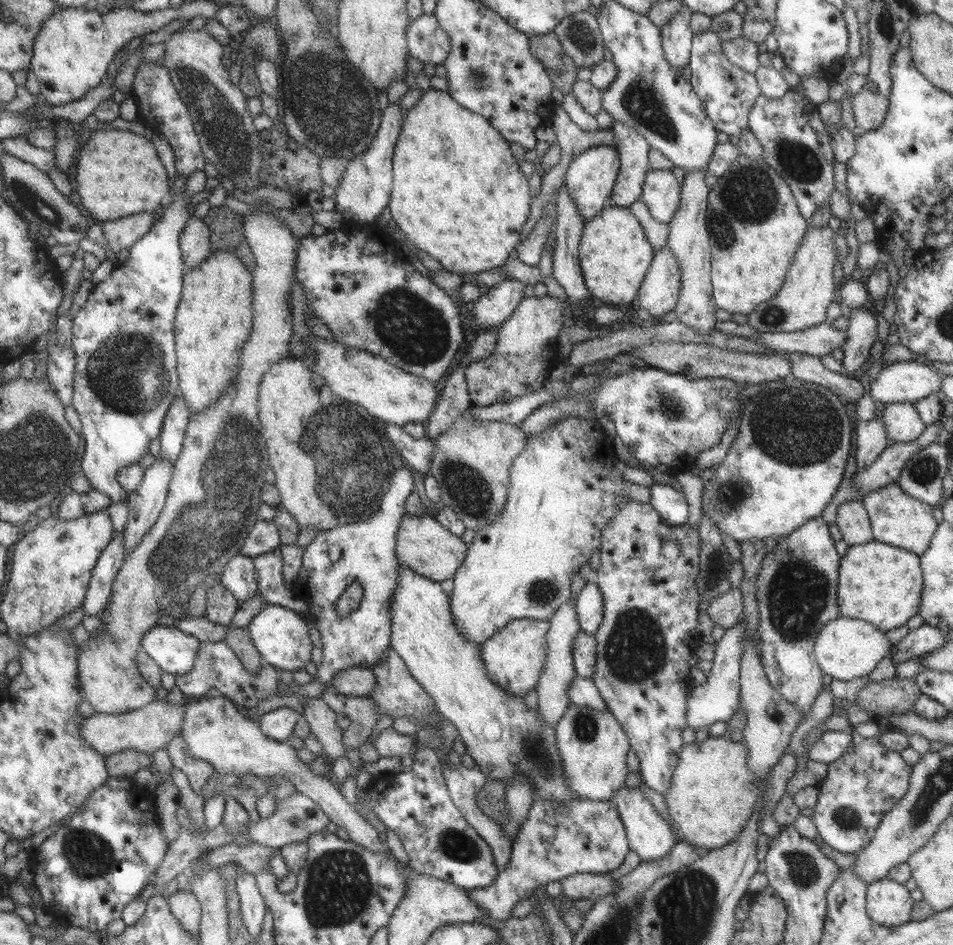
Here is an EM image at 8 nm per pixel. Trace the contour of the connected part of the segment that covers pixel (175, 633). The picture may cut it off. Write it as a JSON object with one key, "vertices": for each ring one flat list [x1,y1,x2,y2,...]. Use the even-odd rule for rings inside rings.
{"vertices":[[175,625,152,626,141,639,142,651,163,673,181,675,191,671,200,640]]}

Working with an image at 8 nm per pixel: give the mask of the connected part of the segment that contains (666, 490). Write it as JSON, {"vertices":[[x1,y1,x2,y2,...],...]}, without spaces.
{"vertices":[[656,484,648,486,649,500,647,504,657,511,657,514,669,526,681,526,687,521,688,504,684,494,671,485]]}

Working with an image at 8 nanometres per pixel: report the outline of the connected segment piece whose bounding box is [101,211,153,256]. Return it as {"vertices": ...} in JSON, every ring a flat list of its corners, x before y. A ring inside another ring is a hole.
{"vertices":[[140,212,122,216,115,220,101,222,101,232,103,233,106,248,117,256,121,248,129,249,134,242,138,241,153,224,152,212]]}

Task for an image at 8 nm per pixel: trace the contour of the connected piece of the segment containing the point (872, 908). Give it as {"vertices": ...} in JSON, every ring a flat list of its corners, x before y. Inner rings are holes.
{"vertices":[[881,878,866,887,865,910,873,924,897,926,910,921,914,901,904,885]]}

